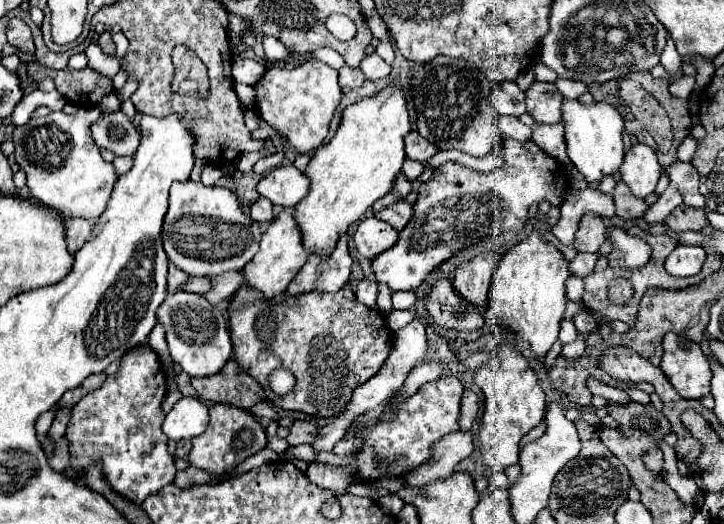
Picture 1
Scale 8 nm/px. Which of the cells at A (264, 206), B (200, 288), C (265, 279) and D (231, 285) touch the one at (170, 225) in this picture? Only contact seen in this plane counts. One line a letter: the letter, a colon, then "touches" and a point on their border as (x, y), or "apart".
A: touches (252, 219)
B: touches (199, 275)
C: touches (255, 254)
D: touches (224, 272)

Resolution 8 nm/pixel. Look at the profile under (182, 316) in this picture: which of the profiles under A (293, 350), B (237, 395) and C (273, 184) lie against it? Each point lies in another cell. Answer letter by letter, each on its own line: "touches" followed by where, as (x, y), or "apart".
A: touches (231, 339)
B: touches (214, 373)
C: apart

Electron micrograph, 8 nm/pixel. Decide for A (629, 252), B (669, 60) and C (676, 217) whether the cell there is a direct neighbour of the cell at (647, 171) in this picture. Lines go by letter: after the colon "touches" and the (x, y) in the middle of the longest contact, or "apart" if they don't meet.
A: apart
B: apart
C: apart

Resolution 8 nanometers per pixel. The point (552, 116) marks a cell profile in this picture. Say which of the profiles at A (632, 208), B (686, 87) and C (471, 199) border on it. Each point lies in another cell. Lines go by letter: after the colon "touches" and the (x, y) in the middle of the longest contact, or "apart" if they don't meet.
A: apart
B: apart
C: apart

